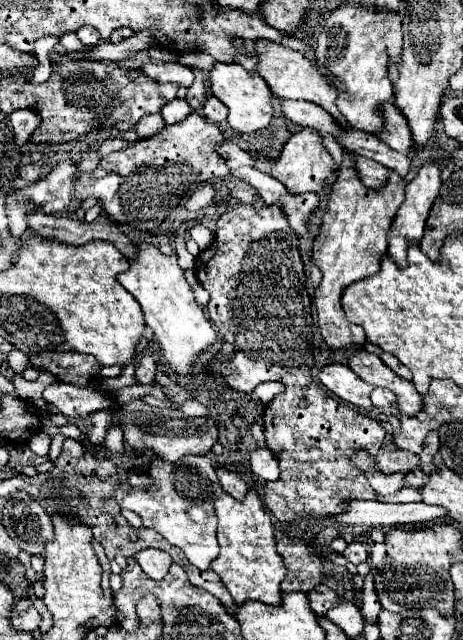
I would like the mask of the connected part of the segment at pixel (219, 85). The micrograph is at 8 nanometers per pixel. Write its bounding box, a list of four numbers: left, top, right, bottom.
[210,62,272,134]

